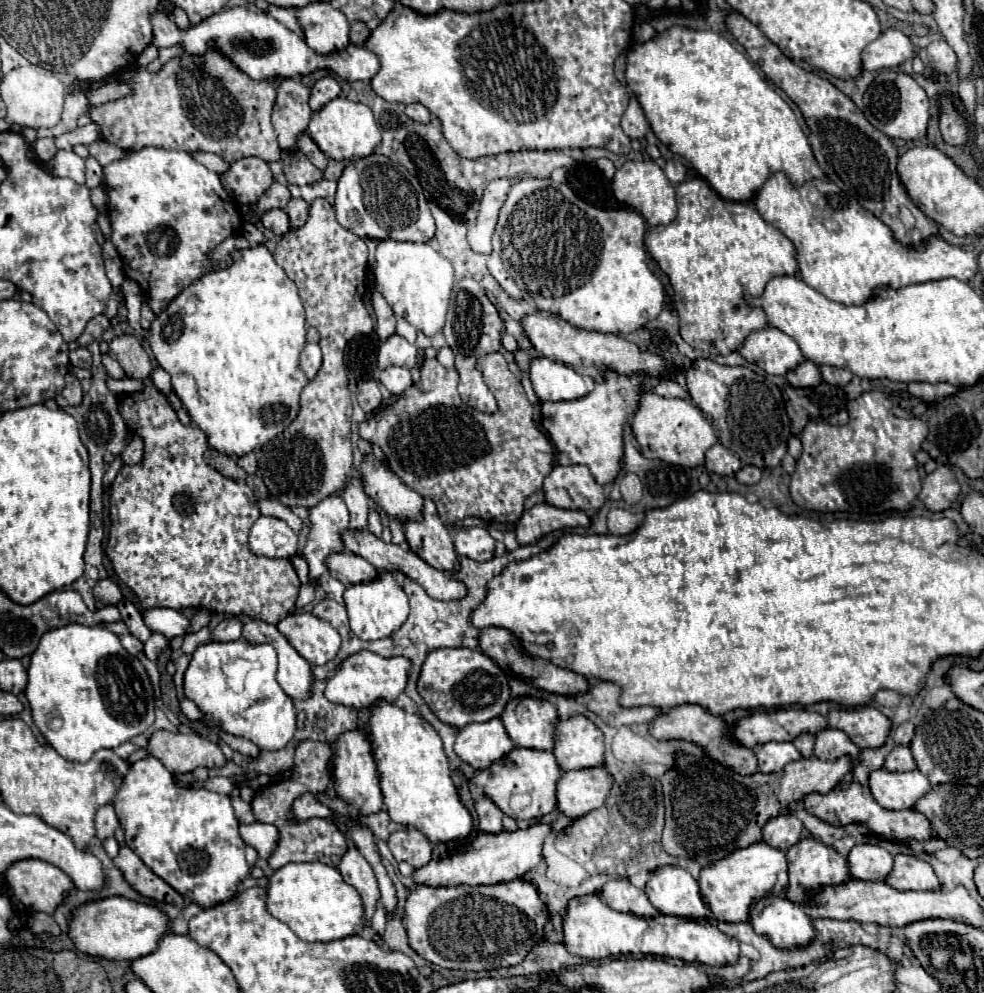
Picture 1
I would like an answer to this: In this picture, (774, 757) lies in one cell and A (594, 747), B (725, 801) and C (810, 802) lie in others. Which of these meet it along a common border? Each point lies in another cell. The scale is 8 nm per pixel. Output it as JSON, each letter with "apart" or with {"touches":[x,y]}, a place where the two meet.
{"A":"apart","B":{"touches":[782,767]},"C":"apart"}

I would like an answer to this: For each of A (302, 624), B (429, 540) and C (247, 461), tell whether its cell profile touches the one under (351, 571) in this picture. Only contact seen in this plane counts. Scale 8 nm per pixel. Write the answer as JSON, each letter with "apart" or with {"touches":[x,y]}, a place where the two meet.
{"A":"apart","B":"apart","C":"apart"}

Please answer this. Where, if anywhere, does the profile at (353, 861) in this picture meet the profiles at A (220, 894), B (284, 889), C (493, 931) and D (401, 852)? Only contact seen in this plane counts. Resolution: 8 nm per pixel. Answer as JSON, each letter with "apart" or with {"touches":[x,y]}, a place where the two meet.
{"A":"apart","B":{"touches":[356,890]},"C":"apart","D":"apart"}

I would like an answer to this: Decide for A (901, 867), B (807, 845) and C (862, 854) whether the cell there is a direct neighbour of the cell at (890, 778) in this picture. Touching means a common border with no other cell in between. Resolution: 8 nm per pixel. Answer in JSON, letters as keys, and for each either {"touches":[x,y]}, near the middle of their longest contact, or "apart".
{"A":"apart","B":"apart","C":"apart"}

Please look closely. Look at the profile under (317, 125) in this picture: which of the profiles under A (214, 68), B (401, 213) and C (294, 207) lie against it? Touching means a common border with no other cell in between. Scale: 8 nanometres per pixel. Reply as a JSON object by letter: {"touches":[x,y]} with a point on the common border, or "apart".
{"A":"apart","B":{"touches":[362,156]},"C":"apart"}

